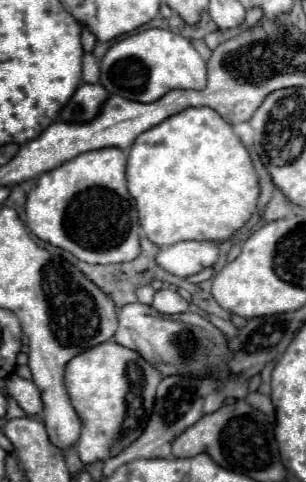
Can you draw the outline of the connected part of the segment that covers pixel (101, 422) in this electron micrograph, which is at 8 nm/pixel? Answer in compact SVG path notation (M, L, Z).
M112 341L100 343L76 355L66 365L66 389L78 417L82 419L82 433L76 443L82 463L116 457L142 435L162 377L164 375L136 351Z

